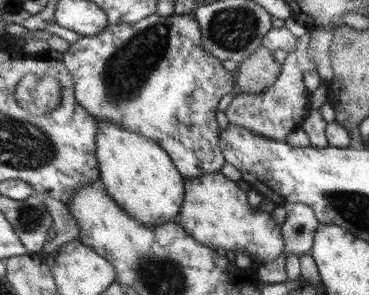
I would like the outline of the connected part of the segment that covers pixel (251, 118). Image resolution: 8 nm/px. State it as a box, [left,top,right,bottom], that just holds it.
[225,34,318,142]

